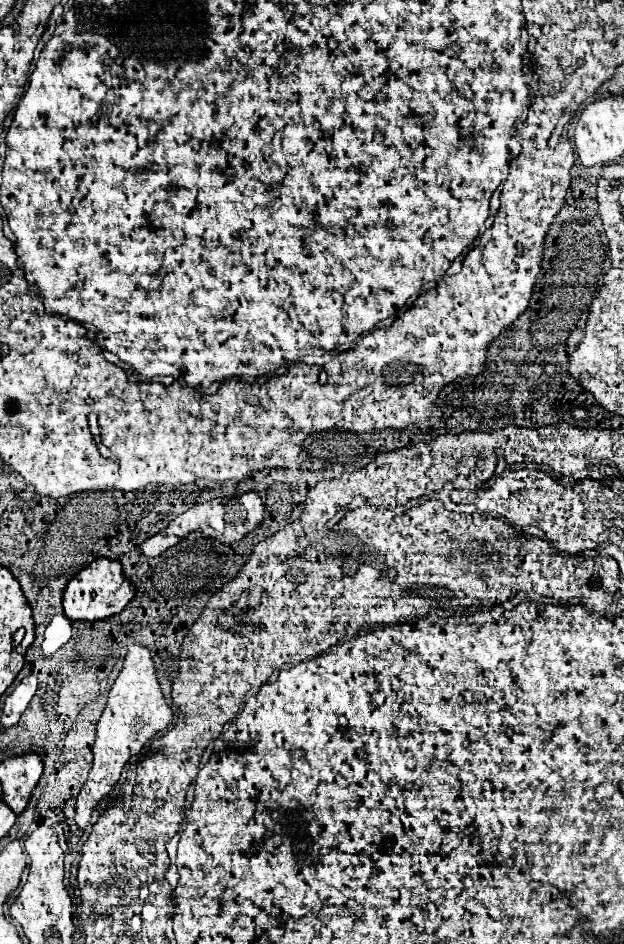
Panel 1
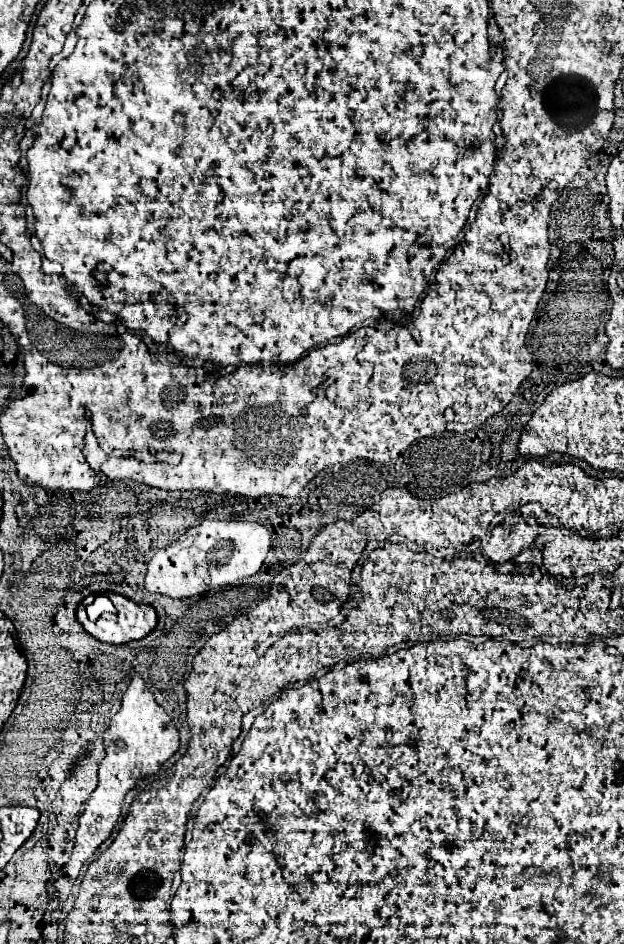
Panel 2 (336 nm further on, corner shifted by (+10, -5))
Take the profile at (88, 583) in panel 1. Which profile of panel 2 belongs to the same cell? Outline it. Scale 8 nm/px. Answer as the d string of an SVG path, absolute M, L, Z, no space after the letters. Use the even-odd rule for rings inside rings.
M109 593L117 615L103 615L91 621L85 613L85 603L79 605L77 619L89 635L105 643L129 643L147 637L157 627L157 613L151 605L139 605L117 593Z

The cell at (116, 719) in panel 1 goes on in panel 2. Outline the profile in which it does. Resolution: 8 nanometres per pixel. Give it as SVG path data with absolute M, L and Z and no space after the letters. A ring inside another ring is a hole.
M133 677L127 693L123 695L121 709L113 717L109 729L105 731L105 759L99 765L99 785L87 801L85 813L79 819L79 829L75 837L75 849L69 863L69 877L79 877L83 863L99 849L99 845L111 835L125 801L125 795L133 789L135 781L155 775L161 765L179 749L179 731L163 707L153 699L145 681Z

